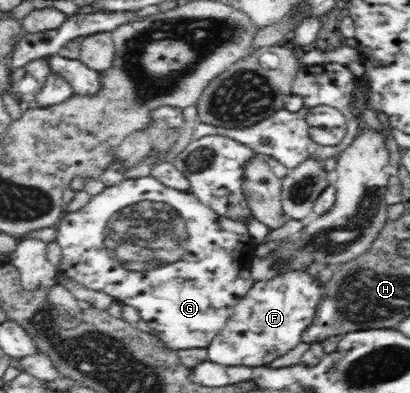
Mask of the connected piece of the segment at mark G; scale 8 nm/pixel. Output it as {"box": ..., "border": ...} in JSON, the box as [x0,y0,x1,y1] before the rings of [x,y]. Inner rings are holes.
{"box":[55,175,258,351],"border":[[[151,175],[138,179],[125,179],[119,184],[105,187],[101,193],[93,195],[89,202],[79,210],[65,213],[57,225],[55,241],[61,248],[61,260],[57,266],[57,279],[60,276],[66,276],[82,284],[85,288],[103,292],[117,301],[122,301],[124,304],[137,308],[140,318],[147,322],[152,334],[156,333],[156,338],[170,349],[178,351],[186,348],[207,348],[208,344],[211,344],[211,341],[221,332],[221,329],[225,328],[227,319],[233,314],[234,304],[237,304],[237,301],[249,292],[256,281],[251,276],[250,264],[252,258],[256,256],[255,250],[258,244],[249,234],[246,224],[237,220],[230,220],[225,216],[219,216],[211,208],[203,208],[203,206],[205,205],[190,190],[187,190],[187,192],[175,190],[165,186]]]}

